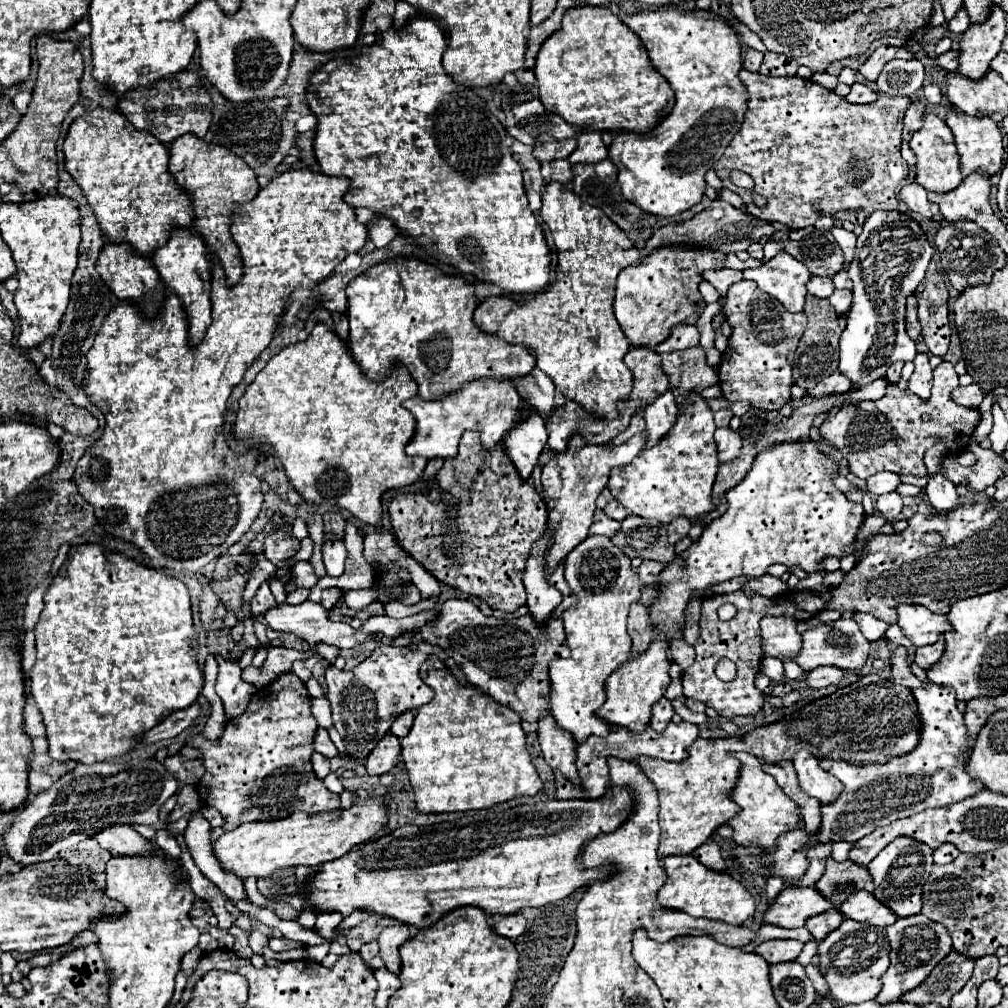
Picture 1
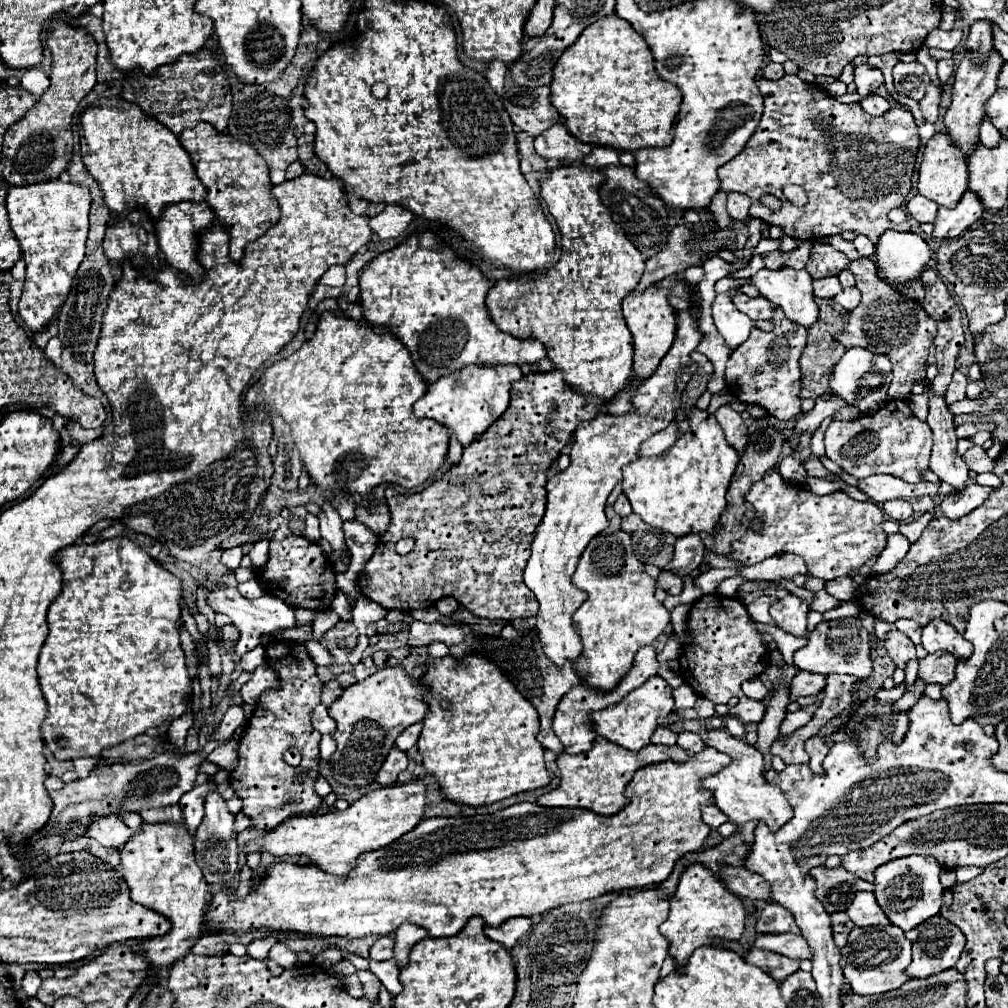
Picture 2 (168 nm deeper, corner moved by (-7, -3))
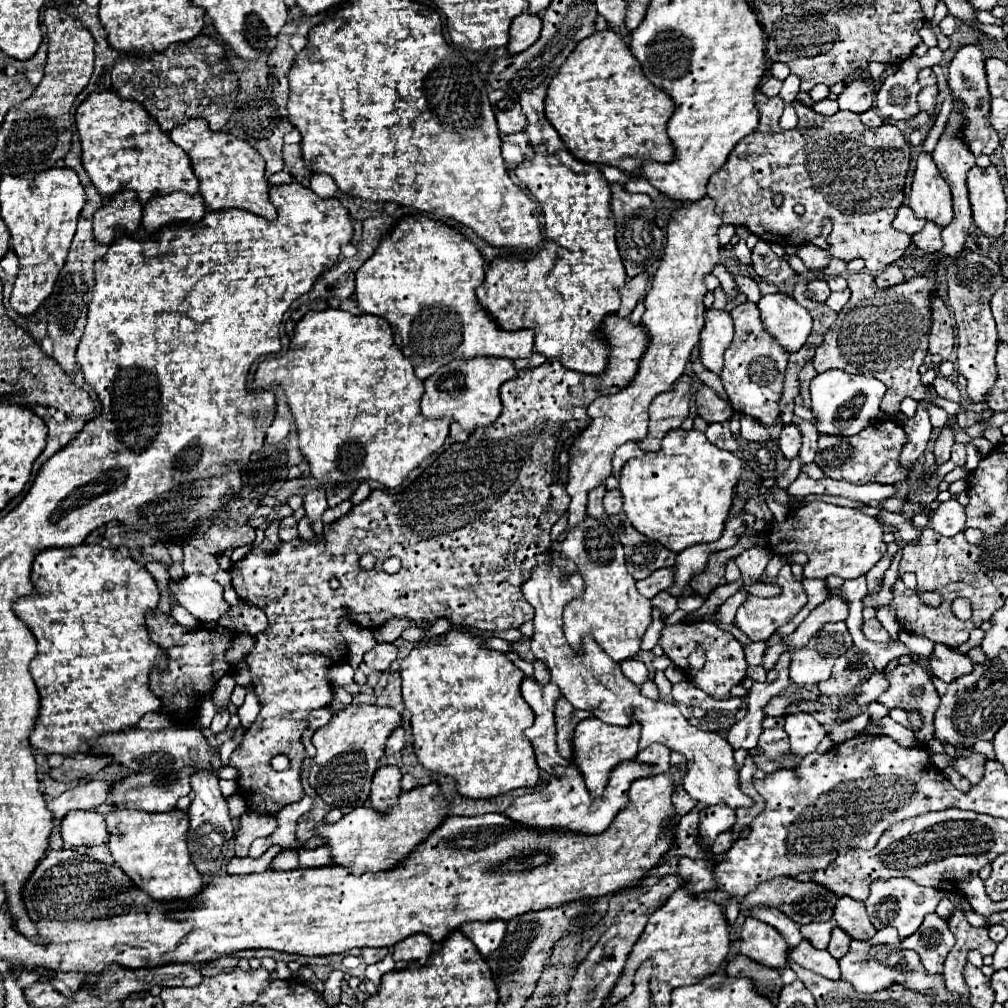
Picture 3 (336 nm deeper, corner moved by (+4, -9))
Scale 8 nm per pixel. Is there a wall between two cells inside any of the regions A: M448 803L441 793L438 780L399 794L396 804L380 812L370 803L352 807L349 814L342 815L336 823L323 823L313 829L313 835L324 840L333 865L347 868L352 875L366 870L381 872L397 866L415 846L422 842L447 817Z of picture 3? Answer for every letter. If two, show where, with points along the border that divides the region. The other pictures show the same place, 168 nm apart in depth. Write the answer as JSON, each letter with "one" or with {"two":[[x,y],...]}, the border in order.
{"A":"one"}

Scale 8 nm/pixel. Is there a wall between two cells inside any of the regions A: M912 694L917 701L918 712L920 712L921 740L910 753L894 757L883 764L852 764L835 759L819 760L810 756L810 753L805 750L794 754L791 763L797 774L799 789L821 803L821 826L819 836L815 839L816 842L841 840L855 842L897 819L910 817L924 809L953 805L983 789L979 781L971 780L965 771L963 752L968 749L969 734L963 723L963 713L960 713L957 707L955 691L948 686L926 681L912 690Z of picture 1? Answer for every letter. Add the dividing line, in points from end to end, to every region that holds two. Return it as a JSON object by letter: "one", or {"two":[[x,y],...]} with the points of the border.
{"A":{"two":[[820,760],[819,764],[843,785],[840,795],[834,802],[821,804]]}}

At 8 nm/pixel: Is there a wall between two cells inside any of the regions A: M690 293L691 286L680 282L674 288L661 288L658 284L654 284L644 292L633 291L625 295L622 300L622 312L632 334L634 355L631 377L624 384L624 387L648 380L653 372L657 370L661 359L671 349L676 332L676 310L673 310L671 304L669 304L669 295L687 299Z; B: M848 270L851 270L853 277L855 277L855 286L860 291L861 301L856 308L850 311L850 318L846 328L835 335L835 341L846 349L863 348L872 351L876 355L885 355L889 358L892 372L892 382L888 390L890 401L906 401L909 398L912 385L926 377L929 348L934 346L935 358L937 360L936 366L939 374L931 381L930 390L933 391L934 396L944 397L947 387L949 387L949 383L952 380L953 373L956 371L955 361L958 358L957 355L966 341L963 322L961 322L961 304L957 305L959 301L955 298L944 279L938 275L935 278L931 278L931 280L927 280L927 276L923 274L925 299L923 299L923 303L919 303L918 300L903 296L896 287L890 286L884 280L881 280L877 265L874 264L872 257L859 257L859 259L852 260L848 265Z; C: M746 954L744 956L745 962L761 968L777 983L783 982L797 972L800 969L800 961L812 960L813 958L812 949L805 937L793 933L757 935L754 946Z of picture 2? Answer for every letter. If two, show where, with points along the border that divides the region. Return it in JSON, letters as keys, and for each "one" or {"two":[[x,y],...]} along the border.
{"A":"one","B":{"two":[[922,303],[923,309],[936,322],[937,330],[934,335],[933,345]]},"C":{"two":[[753,946],[776,951],[799,961]]}}

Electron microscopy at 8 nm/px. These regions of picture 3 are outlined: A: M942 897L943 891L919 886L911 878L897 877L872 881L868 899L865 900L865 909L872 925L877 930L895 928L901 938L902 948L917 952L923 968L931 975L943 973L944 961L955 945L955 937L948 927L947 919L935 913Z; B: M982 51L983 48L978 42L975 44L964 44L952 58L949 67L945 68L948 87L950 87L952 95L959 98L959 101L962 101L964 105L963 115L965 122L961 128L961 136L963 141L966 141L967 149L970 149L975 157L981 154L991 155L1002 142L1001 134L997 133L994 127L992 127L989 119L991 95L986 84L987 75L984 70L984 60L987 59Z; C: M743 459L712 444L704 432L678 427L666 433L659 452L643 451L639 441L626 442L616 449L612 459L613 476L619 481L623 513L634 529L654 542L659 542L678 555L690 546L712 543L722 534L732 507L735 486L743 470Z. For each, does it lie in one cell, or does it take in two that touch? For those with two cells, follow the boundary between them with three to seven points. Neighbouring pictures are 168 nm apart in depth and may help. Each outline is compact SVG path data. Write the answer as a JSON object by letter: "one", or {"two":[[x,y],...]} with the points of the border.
{"A":{"two":[[934,913],[930,912],[909,936],[901,939]]},"B":"one","C":{"two":[[647,452],[640,457],[630,459],[620,469],[617,479]]}}

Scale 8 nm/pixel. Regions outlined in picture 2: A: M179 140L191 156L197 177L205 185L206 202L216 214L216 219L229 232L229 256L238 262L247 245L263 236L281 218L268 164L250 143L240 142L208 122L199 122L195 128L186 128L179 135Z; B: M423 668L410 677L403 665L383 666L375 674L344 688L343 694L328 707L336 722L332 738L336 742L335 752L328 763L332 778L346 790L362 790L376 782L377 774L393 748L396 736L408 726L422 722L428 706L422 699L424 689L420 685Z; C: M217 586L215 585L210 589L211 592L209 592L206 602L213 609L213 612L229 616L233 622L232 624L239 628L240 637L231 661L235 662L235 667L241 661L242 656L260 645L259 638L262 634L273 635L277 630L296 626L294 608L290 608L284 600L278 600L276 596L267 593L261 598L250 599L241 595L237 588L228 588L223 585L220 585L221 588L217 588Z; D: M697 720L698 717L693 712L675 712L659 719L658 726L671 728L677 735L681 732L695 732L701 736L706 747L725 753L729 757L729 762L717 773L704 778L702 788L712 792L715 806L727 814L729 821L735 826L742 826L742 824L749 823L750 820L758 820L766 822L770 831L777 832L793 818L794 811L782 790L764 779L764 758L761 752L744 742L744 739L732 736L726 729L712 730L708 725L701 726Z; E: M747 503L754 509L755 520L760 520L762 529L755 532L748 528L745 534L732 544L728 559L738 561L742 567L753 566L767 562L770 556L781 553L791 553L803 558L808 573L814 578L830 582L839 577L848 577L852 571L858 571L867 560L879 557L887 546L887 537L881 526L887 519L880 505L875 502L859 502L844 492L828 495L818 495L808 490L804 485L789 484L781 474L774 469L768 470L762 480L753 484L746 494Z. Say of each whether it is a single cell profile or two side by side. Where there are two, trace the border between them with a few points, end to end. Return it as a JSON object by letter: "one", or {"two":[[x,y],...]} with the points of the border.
{"A":"one","B":"one","C":"one","D":"one","E":"one"}

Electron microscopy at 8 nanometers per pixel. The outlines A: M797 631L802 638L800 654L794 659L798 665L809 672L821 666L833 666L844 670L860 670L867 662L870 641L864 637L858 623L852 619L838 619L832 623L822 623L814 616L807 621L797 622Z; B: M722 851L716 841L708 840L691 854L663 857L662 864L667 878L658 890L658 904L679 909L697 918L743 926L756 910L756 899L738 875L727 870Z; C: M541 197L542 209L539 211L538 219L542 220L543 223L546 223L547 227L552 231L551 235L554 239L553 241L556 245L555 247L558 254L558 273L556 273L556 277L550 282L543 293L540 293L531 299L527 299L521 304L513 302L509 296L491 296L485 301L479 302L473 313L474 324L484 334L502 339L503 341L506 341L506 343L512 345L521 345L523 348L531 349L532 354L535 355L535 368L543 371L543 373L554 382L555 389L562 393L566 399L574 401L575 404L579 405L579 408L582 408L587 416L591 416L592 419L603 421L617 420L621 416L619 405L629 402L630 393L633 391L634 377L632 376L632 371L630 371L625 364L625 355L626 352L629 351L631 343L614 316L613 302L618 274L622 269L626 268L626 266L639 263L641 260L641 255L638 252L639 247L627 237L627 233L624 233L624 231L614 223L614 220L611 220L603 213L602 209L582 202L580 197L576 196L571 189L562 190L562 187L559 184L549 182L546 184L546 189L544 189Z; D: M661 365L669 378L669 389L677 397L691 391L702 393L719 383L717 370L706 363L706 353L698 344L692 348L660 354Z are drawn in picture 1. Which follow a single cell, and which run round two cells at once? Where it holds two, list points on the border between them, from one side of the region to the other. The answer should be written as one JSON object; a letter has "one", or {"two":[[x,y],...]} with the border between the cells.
{"A":"one","B":{"two":[[691,855],[709,868],[719,871],[726,870]]},"C":"one","D":"one"}

